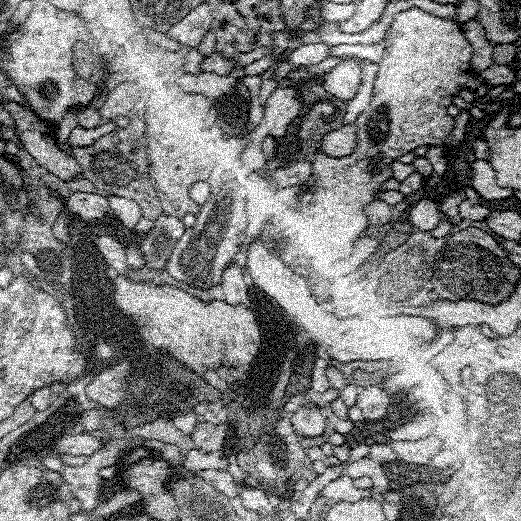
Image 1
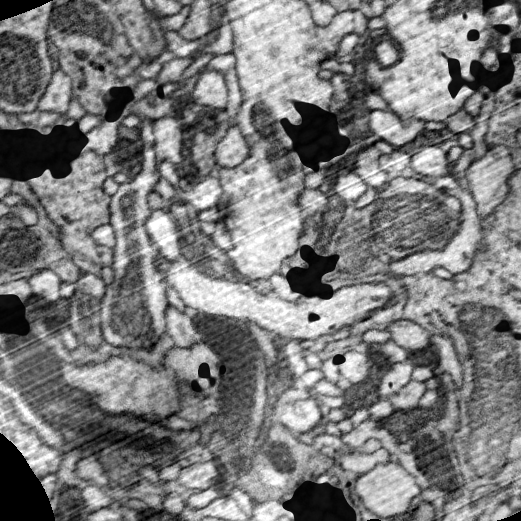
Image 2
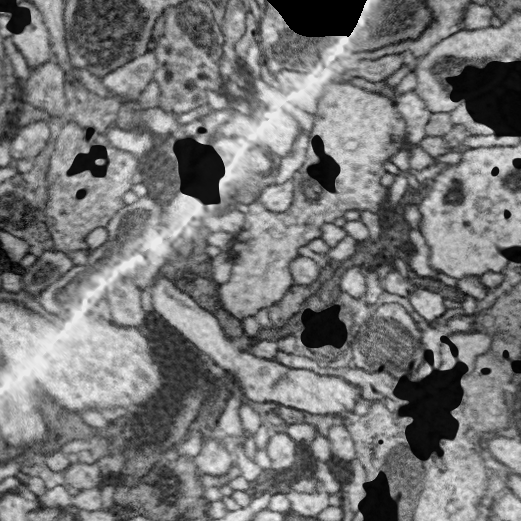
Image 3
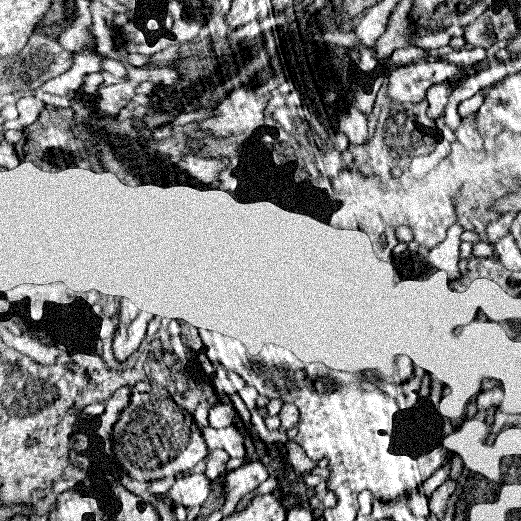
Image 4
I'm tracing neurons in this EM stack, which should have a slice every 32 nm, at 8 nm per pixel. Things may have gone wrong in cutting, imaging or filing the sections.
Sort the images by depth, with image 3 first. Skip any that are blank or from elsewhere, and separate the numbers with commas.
3, 1, 2, 4

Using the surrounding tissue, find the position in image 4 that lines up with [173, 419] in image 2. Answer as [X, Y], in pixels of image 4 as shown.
[184, 122]

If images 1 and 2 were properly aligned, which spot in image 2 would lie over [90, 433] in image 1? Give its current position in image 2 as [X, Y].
[100, 509]

